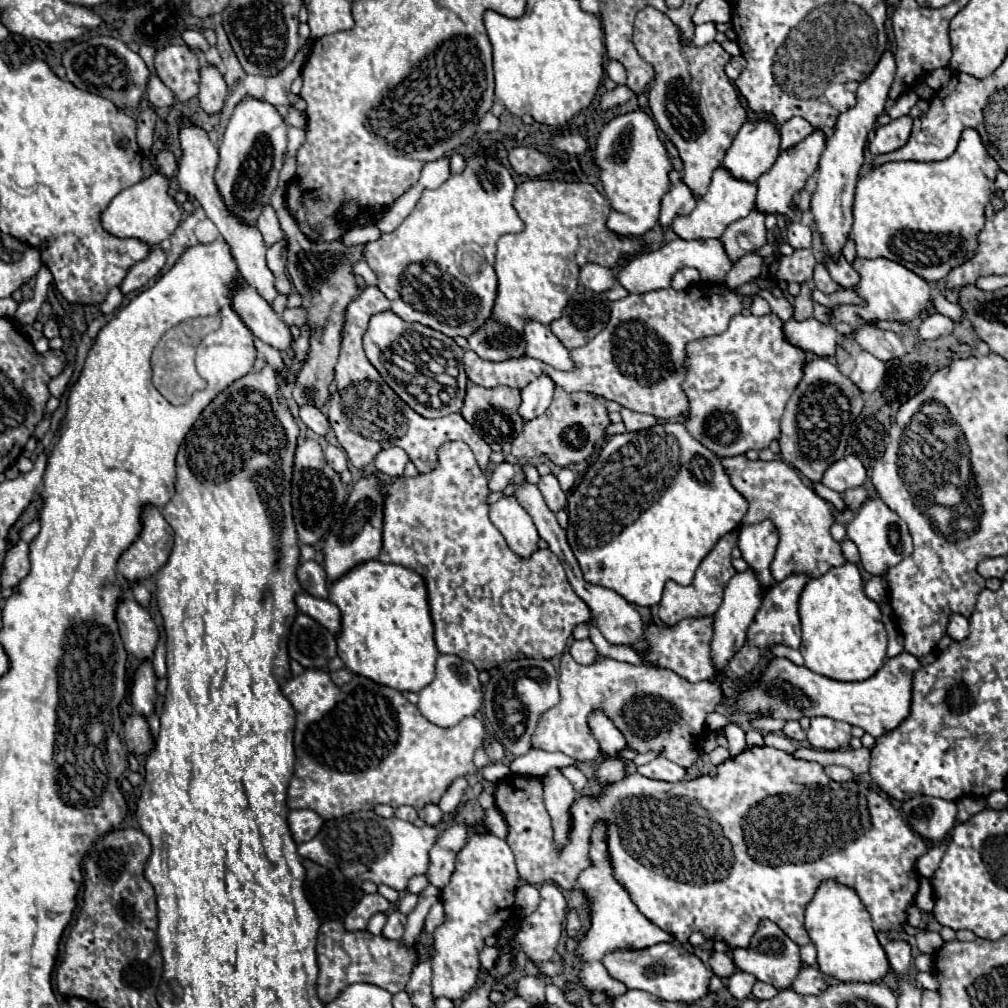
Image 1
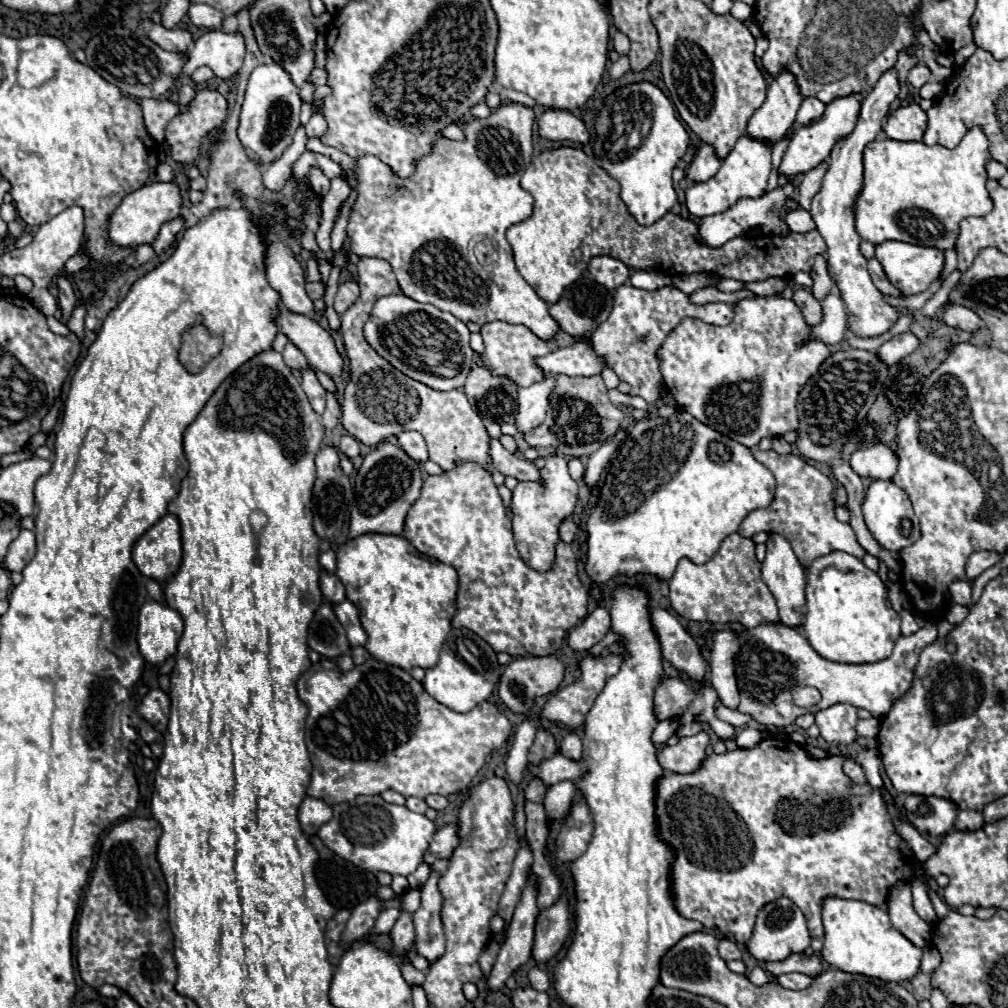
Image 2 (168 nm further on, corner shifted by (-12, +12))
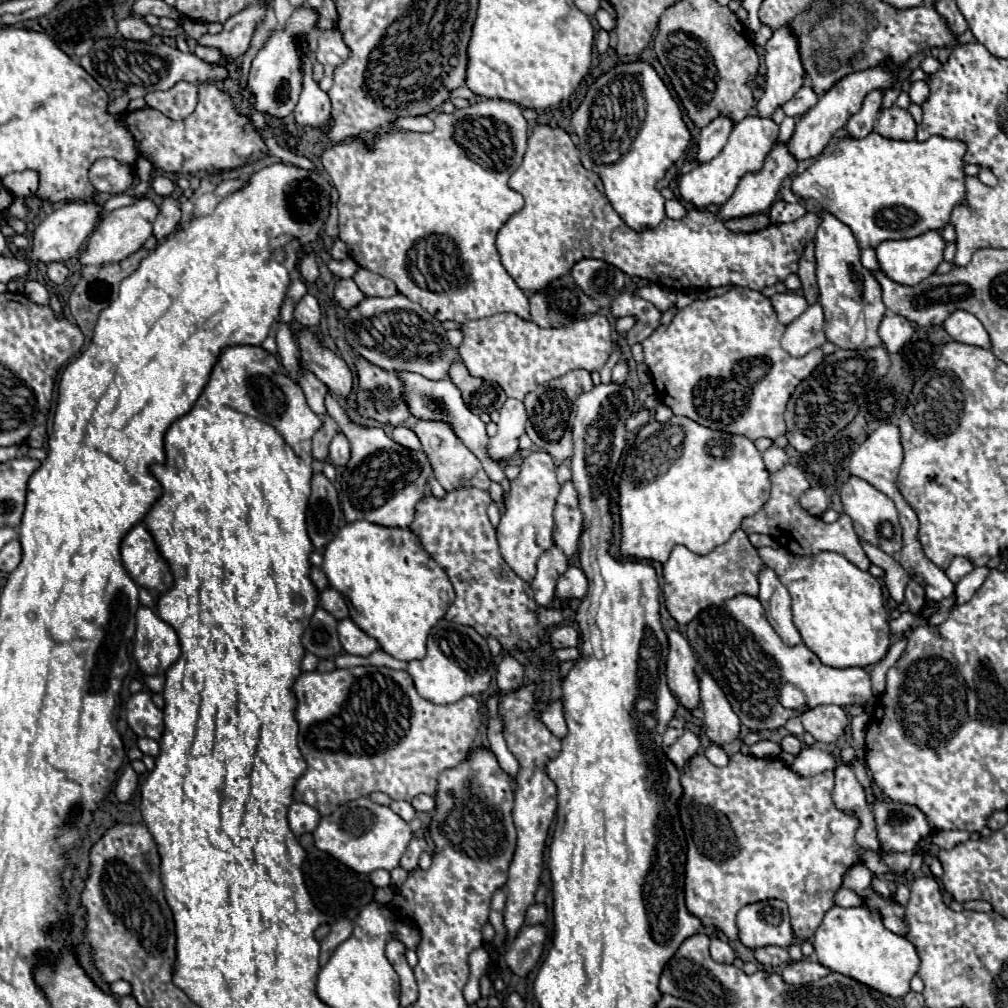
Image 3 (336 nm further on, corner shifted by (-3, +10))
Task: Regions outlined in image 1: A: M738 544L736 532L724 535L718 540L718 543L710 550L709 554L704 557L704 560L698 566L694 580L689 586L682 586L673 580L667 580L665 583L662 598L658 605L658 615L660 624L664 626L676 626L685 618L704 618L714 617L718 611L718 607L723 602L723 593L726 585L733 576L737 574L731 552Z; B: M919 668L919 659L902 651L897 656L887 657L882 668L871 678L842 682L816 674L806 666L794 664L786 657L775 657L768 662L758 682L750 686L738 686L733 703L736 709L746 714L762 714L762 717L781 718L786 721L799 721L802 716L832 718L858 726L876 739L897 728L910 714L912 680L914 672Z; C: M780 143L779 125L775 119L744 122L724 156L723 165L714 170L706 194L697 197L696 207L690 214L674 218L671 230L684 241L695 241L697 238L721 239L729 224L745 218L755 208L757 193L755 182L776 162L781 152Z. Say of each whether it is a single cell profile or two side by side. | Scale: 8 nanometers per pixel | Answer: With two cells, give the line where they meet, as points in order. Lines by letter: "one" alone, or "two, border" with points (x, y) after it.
A: one
B: one
C: two, border (722, 165), (736, 177), (754, 183)

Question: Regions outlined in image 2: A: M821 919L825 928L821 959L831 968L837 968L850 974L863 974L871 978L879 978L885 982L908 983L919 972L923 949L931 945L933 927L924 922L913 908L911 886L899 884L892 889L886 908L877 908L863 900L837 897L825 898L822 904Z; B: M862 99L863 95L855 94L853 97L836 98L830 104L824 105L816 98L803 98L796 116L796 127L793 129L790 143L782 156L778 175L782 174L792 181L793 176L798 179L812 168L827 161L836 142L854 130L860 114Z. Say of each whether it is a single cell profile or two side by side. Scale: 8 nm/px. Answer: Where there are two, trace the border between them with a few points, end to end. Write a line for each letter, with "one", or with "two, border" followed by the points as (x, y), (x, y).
A: two, border (886, 908), (890, 923), (922, 949)
B: two, border (825, 105), (823, 113), (818, 119), (806, 125), (796, 126)

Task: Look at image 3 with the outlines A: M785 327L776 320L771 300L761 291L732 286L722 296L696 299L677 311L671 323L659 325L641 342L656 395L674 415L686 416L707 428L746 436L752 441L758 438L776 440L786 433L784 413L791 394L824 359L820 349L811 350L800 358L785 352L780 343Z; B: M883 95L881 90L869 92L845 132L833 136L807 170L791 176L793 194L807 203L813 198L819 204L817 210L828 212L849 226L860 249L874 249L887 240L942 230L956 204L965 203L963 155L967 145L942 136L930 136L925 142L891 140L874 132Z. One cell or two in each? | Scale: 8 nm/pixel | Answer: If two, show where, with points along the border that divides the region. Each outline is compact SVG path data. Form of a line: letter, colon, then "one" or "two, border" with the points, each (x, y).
A: one
B: two, border (845, 132), (853, 137), (863, 137), (869, 132), (873, 132)

